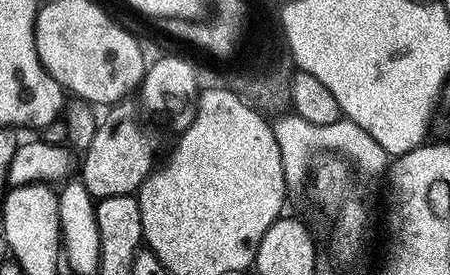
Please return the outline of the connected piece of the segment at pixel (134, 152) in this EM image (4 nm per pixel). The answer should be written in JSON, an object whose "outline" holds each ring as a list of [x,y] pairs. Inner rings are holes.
{"outline":[[[132,99],[119,101],[107,110],[107,117],[97,124],[94,137],[87,142],[84,167],[88,170],[85,185],[96,201],[114,195],[132,195],[141,188],[150,176],[152,163],[152,141],[144,133],[138,119],[142,116],[139,104]]]}

